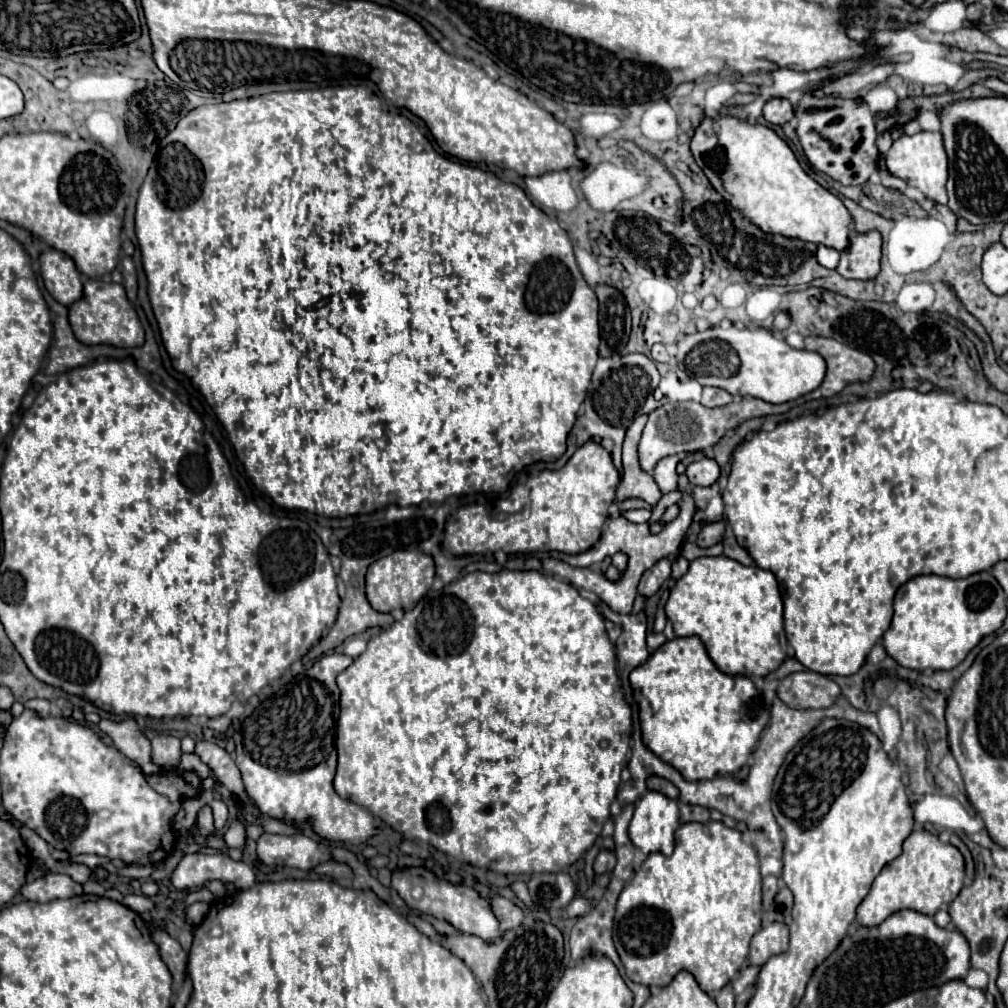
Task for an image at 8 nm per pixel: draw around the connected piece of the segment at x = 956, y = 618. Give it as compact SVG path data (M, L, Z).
M978 572L966 578L944 578L936 574L914 576L902 584L894 598L894 618L882 636L882 644L898 664L912 670L952 670L966 654L988 634L996 632L1006 618L1006 594L990 572Z

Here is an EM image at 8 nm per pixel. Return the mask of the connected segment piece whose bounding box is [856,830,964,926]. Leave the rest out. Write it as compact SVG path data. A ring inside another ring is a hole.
M914 830L906 842L904 852L888 862L876 876L868 896L856 910L856 920L862 926L878 926L890 914L910 908L934 916L944 904L950 904L964 886L964 858L952 844L942 844L938 836L926 830Z

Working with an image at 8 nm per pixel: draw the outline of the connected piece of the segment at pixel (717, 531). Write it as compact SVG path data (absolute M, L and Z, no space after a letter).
M718 520L718 522L706 522L698 534L698 540L696 544L700 548L708 548L708 546L714 546L718 542L722 542L724 538L724 530L726 530L726 522L724 520Z

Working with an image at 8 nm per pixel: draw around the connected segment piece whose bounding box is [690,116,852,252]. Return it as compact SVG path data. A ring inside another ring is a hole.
M704 116L690 148L696 164L724 200L764 232L826 244L840 252L850 244L852 216L846 206L802 170L794 152L772 128L734 116Z

